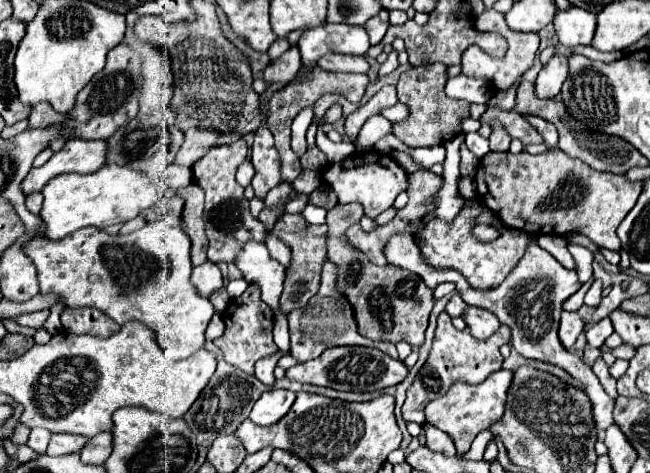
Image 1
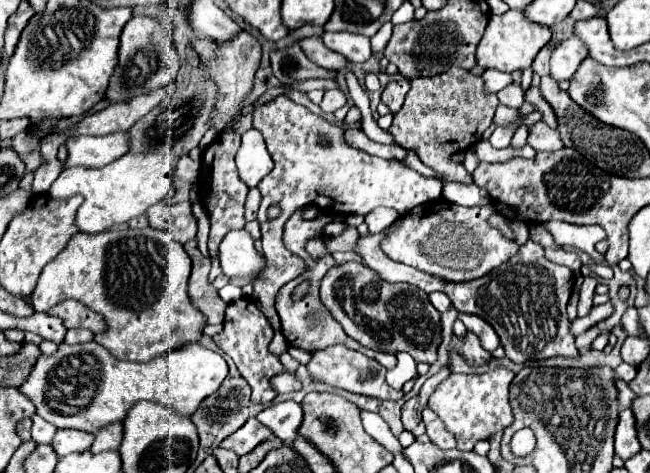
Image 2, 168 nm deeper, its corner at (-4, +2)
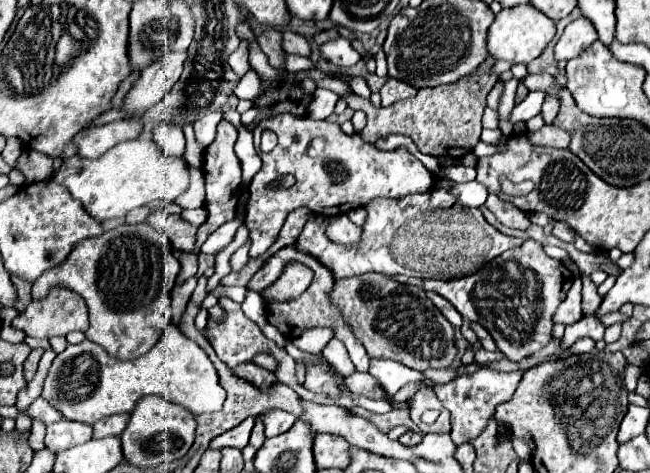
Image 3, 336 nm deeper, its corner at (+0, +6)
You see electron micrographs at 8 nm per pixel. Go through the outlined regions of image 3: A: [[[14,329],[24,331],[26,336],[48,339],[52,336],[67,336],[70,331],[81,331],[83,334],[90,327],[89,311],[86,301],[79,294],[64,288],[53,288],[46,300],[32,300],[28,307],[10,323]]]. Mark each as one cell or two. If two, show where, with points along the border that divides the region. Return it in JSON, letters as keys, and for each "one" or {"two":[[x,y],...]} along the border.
{"A":"one"}

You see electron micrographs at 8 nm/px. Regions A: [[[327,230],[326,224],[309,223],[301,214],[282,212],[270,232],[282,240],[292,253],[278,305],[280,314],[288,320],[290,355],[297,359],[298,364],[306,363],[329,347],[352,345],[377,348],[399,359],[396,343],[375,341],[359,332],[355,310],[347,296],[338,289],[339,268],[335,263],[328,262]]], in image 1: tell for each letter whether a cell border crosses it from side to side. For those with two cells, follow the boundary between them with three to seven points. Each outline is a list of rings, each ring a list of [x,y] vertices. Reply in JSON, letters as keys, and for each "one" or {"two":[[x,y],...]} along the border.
{"A":{"two":[[327,262],[321,269],[318,291],[304,307],[293,310],[286,318]]}}

